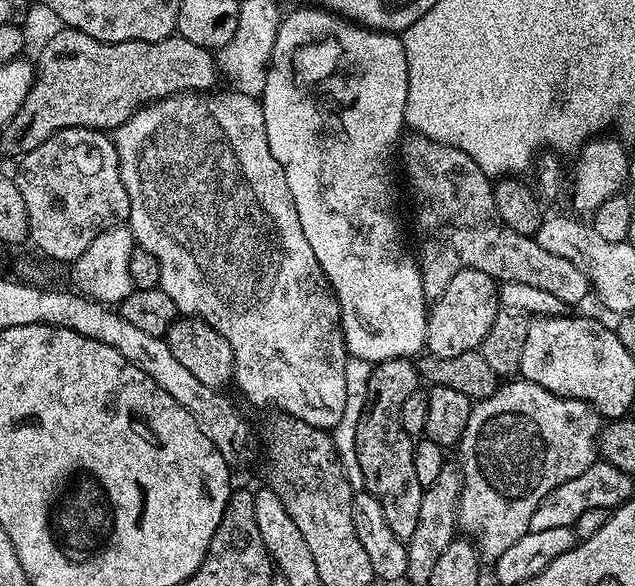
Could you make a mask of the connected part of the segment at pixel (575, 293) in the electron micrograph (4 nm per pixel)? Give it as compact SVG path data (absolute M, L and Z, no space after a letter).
M411 132L401 142L400 157L406 160L406 181L410 184L410 193L414 196L414 229L418 232L418 241L422 246L416 249L416 256L422 267L424 295L428 299L437 299L444 295L444 287L452 283L452 275L462 269L484 271L484 275L493 277L495 282L529 283L532 287L541 287L551 295L564 299L567 307L574 307L591 292L590 280L568 259L552 255L540 247L534 237L525 237L500 219L496 211L496 198L491 178L464 151L439 141L428 139L422 133Z

